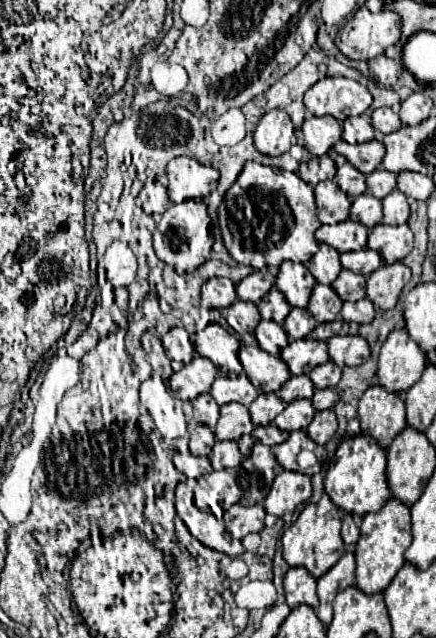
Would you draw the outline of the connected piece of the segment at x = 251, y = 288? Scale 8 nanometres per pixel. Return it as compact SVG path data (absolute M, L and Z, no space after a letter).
M253 271L243 281L237 283L237 297L241 301L259 301L275 283L275 277L267 271Z

